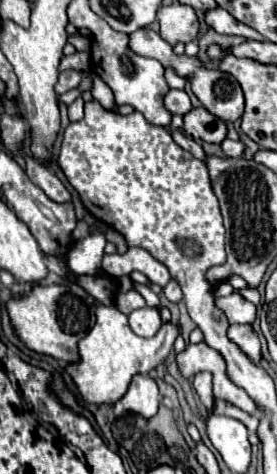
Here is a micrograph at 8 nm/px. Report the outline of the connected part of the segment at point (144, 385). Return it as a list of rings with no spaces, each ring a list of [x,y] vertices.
[[[137,375],[129,383],[127,393],[121,397],[121,403],[127,411],[139,413],[145,419],[153,417],[159,407],[159,389],[157,383],[149,375]]]

